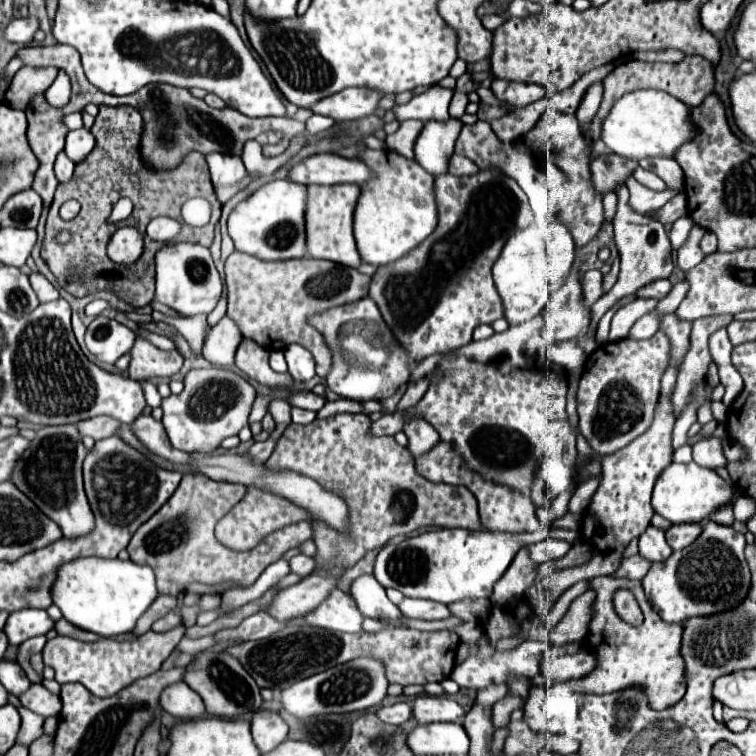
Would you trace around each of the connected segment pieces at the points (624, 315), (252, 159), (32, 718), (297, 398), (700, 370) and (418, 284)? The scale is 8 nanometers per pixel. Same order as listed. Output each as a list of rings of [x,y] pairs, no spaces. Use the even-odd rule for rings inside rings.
[[[635,299],[627,305],[623,305],[611,321],[609,342],[619,341],[627,337],[629,330],[637,319],[641,319],[643,315],[655,311],[657,307],[657,299]]]
[[[299,137],[297,141],[293,141],[293,145],[291,145],[285,153],[281,153],[281,155],[277,155],[277,157],[265,157],[265,155],[261,153],[261,145],[259,145],[257,141],[247,141],[241,159],[243,159],[249,175],[253,175],[255,179],[257,179],[257,177],[269,177],[269,175],[273,175],[279,167],[283,167],[299,149],[301,149],[301,137]]]
[[[19,709],[19,715],[21,715],[23,723],[21,723],[21,729],[17,735],[17,745],[29,747],[37,737],[43,735],[43,721],[45,719],[41,715],[35,715],[29,709]]]
[[[309,391],[309,393],[291,393],[289,395],[289,403],[293,407],[301,407],[301,409],[309,409],[309,411],[319,411],[327,403],[327,399]]]
[[[703,317],[693,321],[693,331],[691,331],[691,349],[685,355],[685,361],[679,365],[679,375],[677,375],[677,385],[673,391],[673,405],[675,405],[675,415],[685,407],[689,401],[691,389],[699,379],[705,377],[707,367],[711,363],[711,355],[707,349],[707,339],[713,331],[719,327],[727,327],[733,317]]]
[[[497,167],[481,169],[479,173],[465,177],[441,175],[435,179],[435,197],[439,209],[439,223],[435,231],[421,245],[417,245],[413,253],[401,257],[401,261],[379,267],[369,287],[369,297],[379,305],[385,323],[415,361],[421,361],[433,353],[447,353],[467,345],[471,343],[471,335],[477,325],[493,323],[495,319],[503,317],[501,299],[491,277],[491,267],[507,239],[513,233],[525,229],[533,219],[529,201],[521,187]]]

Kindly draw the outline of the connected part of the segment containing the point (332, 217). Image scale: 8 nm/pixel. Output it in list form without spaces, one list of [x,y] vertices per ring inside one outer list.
[[[309,185],[309,201],[305,211],[307,221],[307,257],[329,259],[347,267],[359,267],[361,257],[353,237],[353,213],[361,195],[359,185]]]

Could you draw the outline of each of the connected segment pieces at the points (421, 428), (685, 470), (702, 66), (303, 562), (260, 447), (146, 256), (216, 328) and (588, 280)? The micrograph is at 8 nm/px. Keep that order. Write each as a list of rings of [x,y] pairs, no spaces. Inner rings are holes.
[[[411,419],[405,425],[403,433],[407,435],[407,441],[409,441],[407,449],[409,449],[409,453],[415,459],[421,457],[421,455],[425,455],[425,453],[429,453],[439,443],[437,431],[427,421],[423,421],[423,419]]]
[[[695,461],[685,463],[685,465],[673,463],[657,479],[657,485],[651,497],[651,505],[655,513],[669,519],[671,523],[705,523],[709,515],[713,515],[717,509],[731,505],[735,499],[735,493],[737,493],[737,487],[725,481],[713,469],[701,467]]]
[[[685,55],[683,61],[679,63],[641,63],[637,59],[631,59],[631,61],[625,61],[625,63],[619,63],[607,77],[605,77],[605,93],[603,93],[603,101],[601,101],[601,107],[597,111],[597,115],[593,117],[593,121],[587,125],[587,135],[591,137],[591,141],[599,141],[601,137],[601,125],[605,121],[605,117],[609,115],[613,103],[629,93],[629,91],[635,91],[635,89],[661,89],[661,91],[667,91],[671,93],[673,97],[681,99],[685,105],[689,107],[699,107],[703,103],[703,99],[713,93],[713,87],[715,87],[715,71],[713,71],[713,65],[703,59],[703,57],[697,57],[697,55]]]
[[[303,553],[295,555],[295,557],[289,561],[289,565],[291,565],[291,571],[293,571],[295,575],[299,575],[299,577],[307,577],[307,575],[313,573],[313,569],[315,569],[313,557],[307,557],[307,555],[303,555]]]
[[[277,425],[277,427],[275,427],[275,431],[271,433],[271,437],[269,437],[267,441],[263,441],[263,443],[253,443],[253,445],[251,445],[251,449],[247,451],[247,455],[249,455],[255,463],[265,463],[265,461],[269,459],[271,451],[273,451],[273,447],[275,447],[275,443],[277,443],[279,435],[283,433],[283,429],[285,429],[285,425]]]
[[[129,105],[121,107],[99,107],[99,115],[91,127],[91,133],[95,135],[95,149],[81,161],[81,165],[75,167],[75,175],[71,183],[61,183],[55,191],[55,199],[49,209],[47,217],[47,227],[45,227],[45,243],[41,249],[41,257],[51,269],[51,273],[57,277],[59,285],[67,289],[75,297],[85,297],[89,293],[109,289],[113,291],[119,299],[127,301],[133,307],[145,307],[153,301],[155,295],[155,253],[163,247],[163,243],[151,241],[147,237],[143,255],[133,263],[133,265],[117,265],[107,257],[107,243],[111,235],[121,227],[129,225],[135,227],[139,233],[145,233],[147,223],[157,217],[157,215],[167,215],[177,221],[181,221],[181,205],[197,195],[203,195],[211,207],[213,215],[211,221],[205,227],[191,227],[183,225],[179,237],[175,241],[189,241],[189,243],[199,243],[203,247],[209,247],[213,243],[213,229],[215,223],[221,217],[221,203],[215,195],[215,189],[209,179],[209,167],[205,161],[205,155],[201,153],[189,153],[181,167],[173,171],[151,171],[143,165],[141,155],[139,155],[139,137],[141,137],[141,127],[143,119],[137,109]],[[129,197],[133,201],[133,213],[121,221],[113,223],[109,221],[111,209],[117,199]],[[67,199],[77,199],[81,203],[81,211],[73,221],[63,221],[59,217],[59,207]],[[61,231],[71,233],[69,243],[57,243],[55,237]]]
[[[223,317],[211,327],[211,333],[203,345],[203,357],[215,367],[233,367],[236,350],[243,337],[229,317]]]
[[[593,269],[593,271],[585,271],[581,275],[581,289],[583,289],[583,305],[589,307],[593,305],[593,301],[597,301],[603,291],[601,291],[601,283],[603,283],[603,275],[601,271]]]

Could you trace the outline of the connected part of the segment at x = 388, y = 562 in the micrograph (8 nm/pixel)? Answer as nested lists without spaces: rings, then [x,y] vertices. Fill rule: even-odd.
[[[549,527],[533,533],[523,533],[523,535],[469,531],[469,529],[437,529],[437,531],[429,531],[429,533],[405,539],[401,543],[389,543],[385,549],[381,549],[375,559],[375,579],[383,587],[399,589],[405,597],[431,599],[431,601],[439,601],[445,605],[463,601],[463,599],[489,599],[493,593],[493,585],[503,577],[503,573],[511,565],[519,545],[525,545],[525,541],[537,543],[549,536]]]

